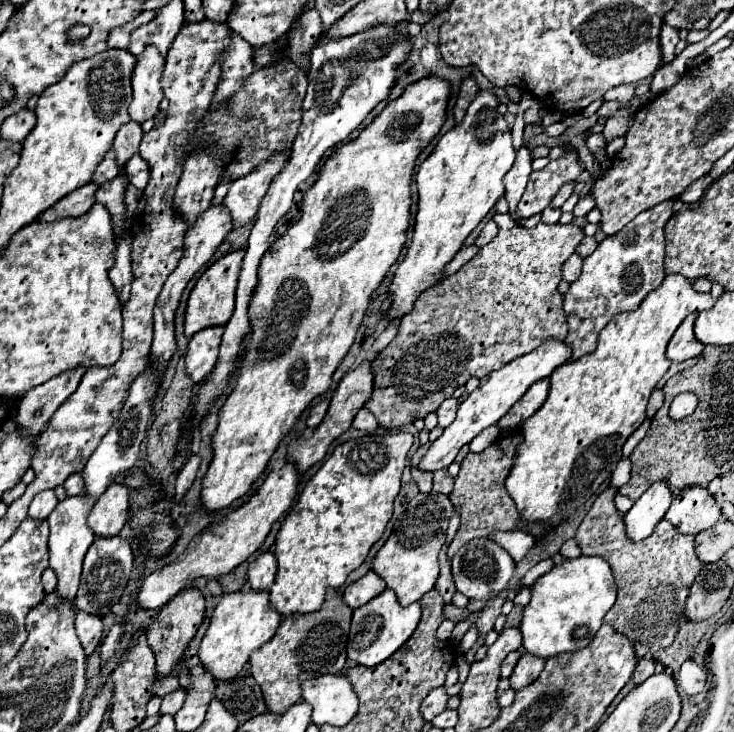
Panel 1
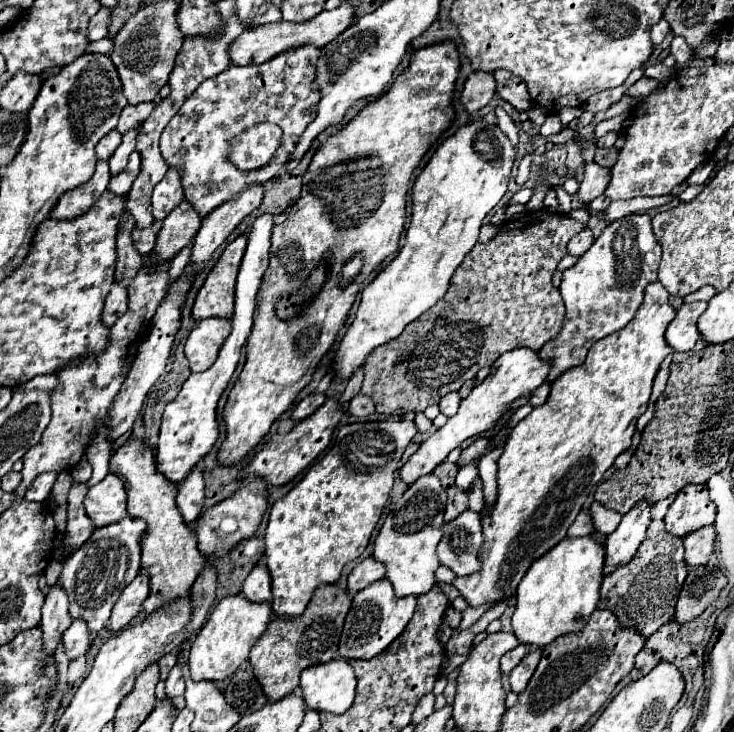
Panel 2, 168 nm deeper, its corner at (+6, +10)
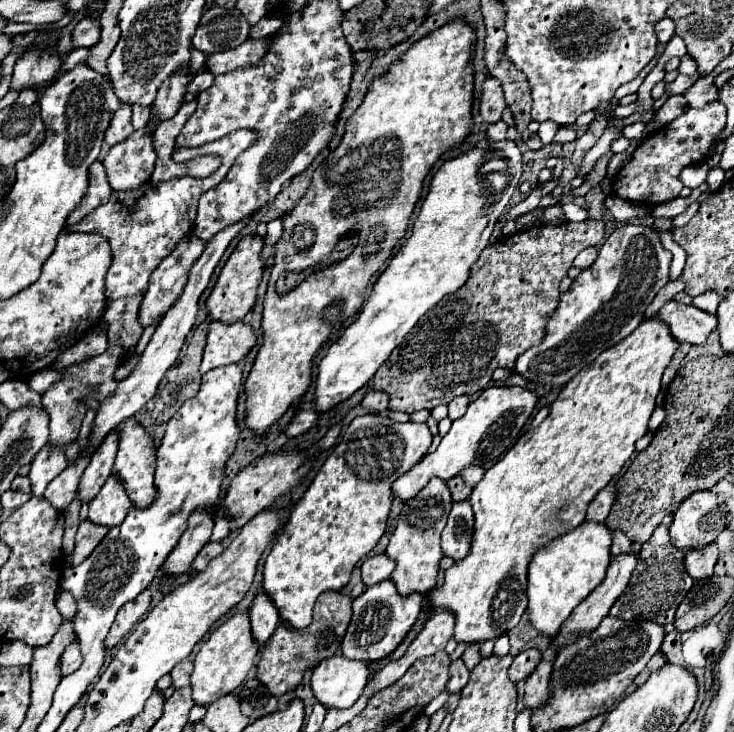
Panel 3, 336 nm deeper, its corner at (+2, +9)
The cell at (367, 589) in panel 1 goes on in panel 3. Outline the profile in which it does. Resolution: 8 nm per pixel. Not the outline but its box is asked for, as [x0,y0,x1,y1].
[361,554,395,586]

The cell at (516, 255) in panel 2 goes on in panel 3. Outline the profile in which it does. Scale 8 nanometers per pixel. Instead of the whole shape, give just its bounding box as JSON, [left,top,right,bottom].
[373,220,605,414]

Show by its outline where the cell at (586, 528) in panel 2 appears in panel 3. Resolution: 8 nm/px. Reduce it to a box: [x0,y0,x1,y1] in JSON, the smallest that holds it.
[585,484,615,524]

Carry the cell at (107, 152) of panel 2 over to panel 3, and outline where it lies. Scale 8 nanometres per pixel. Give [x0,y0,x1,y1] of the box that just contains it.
[105,104,135,146]

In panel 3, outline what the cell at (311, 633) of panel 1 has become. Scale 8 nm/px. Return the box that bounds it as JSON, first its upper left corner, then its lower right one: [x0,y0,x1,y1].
[257,590,351,698]

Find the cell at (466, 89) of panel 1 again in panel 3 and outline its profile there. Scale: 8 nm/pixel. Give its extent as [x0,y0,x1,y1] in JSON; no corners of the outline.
[481,76,507,124]

